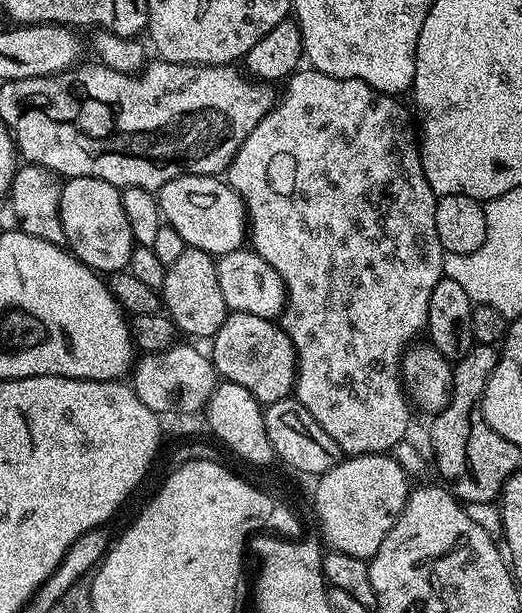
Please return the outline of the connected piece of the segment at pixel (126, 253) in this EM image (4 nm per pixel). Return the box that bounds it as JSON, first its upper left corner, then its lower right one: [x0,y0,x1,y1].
[59,177,135,275]

